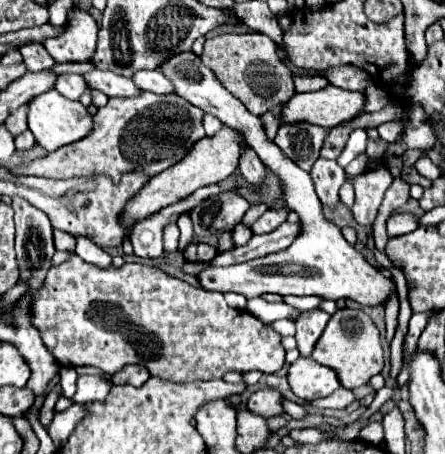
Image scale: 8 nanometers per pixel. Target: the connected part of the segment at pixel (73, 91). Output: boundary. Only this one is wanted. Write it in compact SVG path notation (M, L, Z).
M59 75L57 83L55 83L55 89L61 95L65 95L67 99L79 99L85 93L87 83L81 75Z

